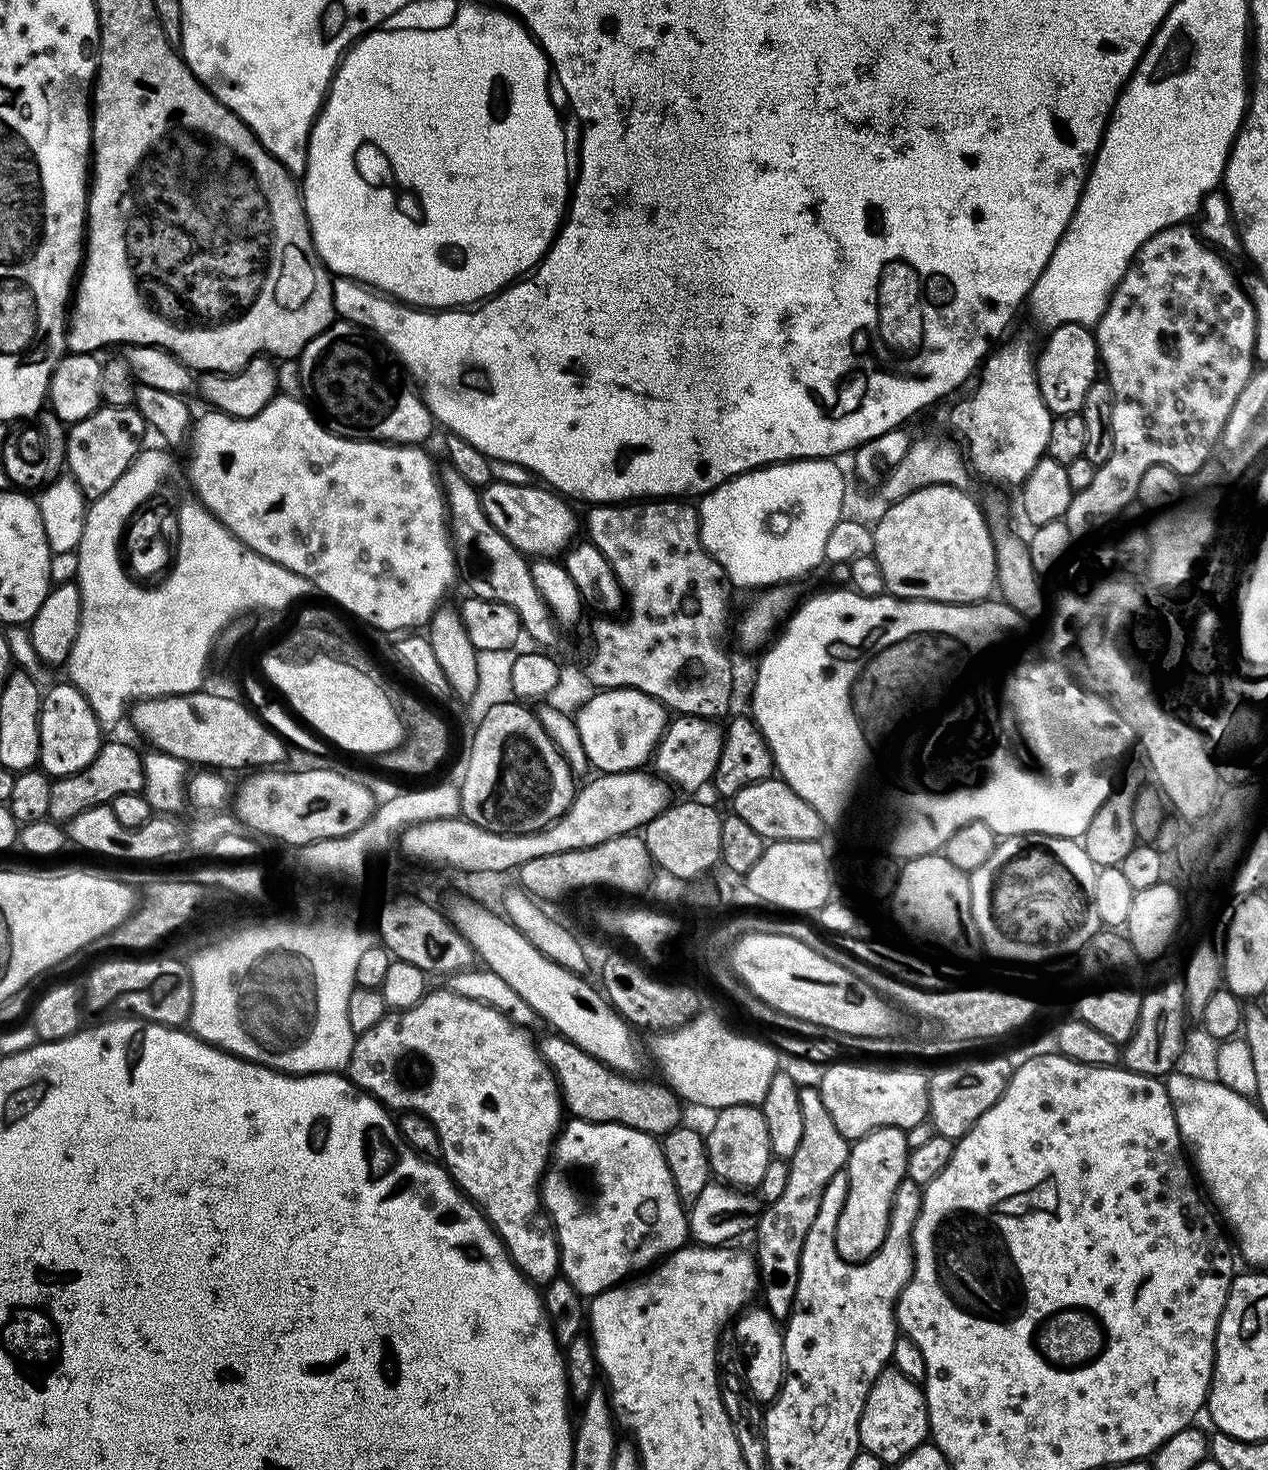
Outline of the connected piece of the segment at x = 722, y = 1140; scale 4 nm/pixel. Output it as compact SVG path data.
M739 1104L719 1109L717 1116L720 1117L713 1122L712 1133L706 1136L711 1175L728 1186L761 1185L774 1157L766 1118L761 1109L754 1104Z

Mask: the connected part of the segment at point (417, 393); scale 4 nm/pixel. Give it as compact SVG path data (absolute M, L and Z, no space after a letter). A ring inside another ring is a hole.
M333 322L328 329L309 342L307 354L299 361L305 382L305 395L313 412L325 429L338 436L346 436L349 440L404 442L411 438L416 442L424 442L420 440L427 438L428 431L434 425L434 417L424 402L421 389L407 368L398 367L397 357L387 344L376 338L364 340L363 335L365 333L359 327L347 322Z

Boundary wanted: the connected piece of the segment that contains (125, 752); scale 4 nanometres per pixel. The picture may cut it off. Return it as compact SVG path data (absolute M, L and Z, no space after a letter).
M120 740L101 743L94 762L69 776L51 781L48 816L57 822L67 822L92 807L111 805L118 794L143 793L145 791L144 756L136 753L128 744Z

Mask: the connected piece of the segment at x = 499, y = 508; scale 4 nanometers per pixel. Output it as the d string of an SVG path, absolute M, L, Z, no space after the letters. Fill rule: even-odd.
M487 484L480 492L482 510L491 522L516 549L528 558L556 558L573 543L576 535L576 516L572 513L573 505L567 499L561 498L555 491L547 487L535 488L532 484Z

